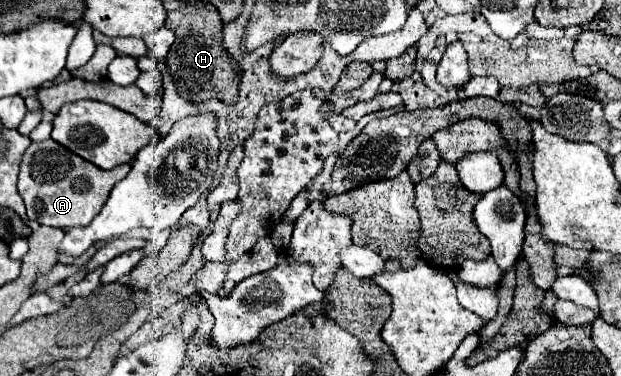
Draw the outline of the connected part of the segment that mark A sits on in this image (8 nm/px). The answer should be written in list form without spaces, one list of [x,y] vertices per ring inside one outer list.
[[[55,140],[31,144],[25,150],[19,172],[19,194],[27,206],[27,218],[43,226],[73,228],[87,226],[103,208],[109,190],[127,176],[131,164],[115,166],[113,170],[101,170],[95,164],[79,158]]]

